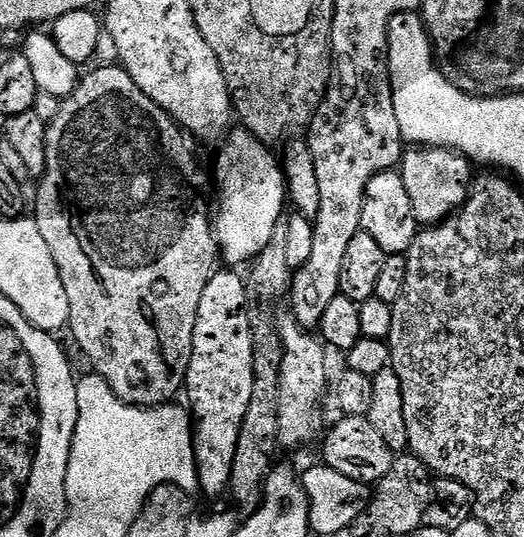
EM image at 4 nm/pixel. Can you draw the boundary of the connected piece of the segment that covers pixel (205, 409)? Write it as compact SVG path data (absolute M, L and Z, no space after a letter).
M222 269L214 270L213 276L211 277L211 281L207 281L207 285L203 289L203 297L199 297L199 313L195 317L195 337L193 338L193 348L191 349L191 361L189 362L189 368L187 369L187 373L185 374L185 386L184 390L189 391L189 399L193 402L193 407L191 406L191 419L195 424L193 427L193 448L195 449L195 461L197 462L197 485L200 491L200 494L205 495L225 495L229 482L231 481L231 469L233 468L233 462L235 461L235 449L239 445L239 429L243 429L243 417L247 417L247 405L251 405L251 385L253 384L253 338L251 337L251 329L249 328L249 313L247 310L247 283L244 278L241 279L236 275L236 270L233 269L225 269L229 271L221 271Z

